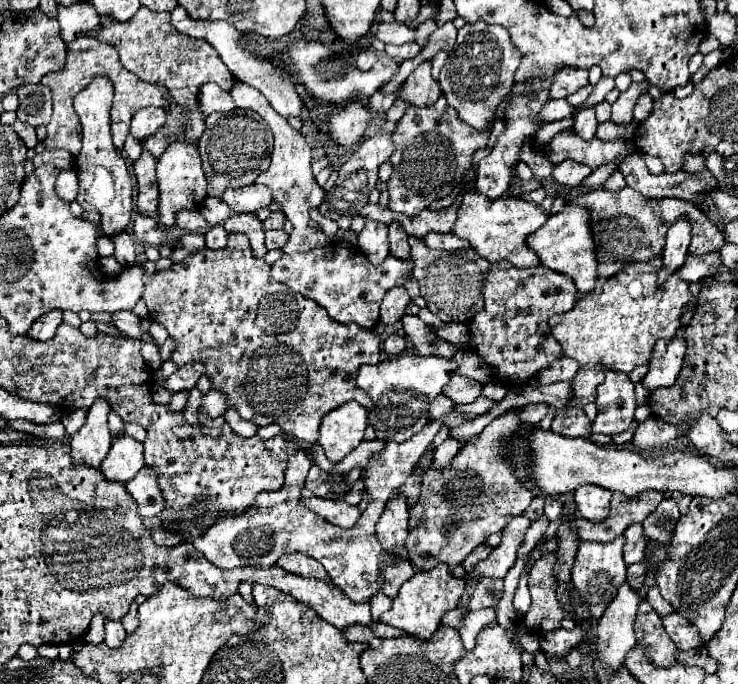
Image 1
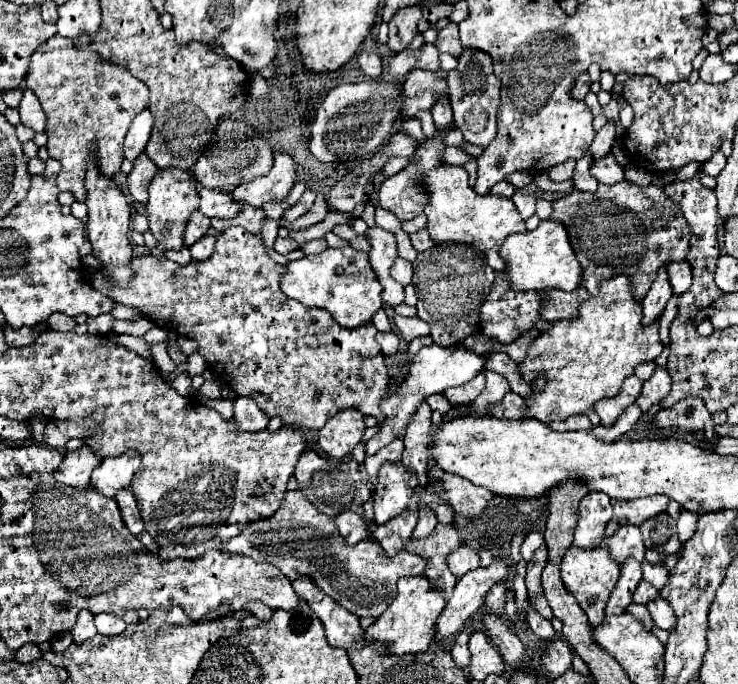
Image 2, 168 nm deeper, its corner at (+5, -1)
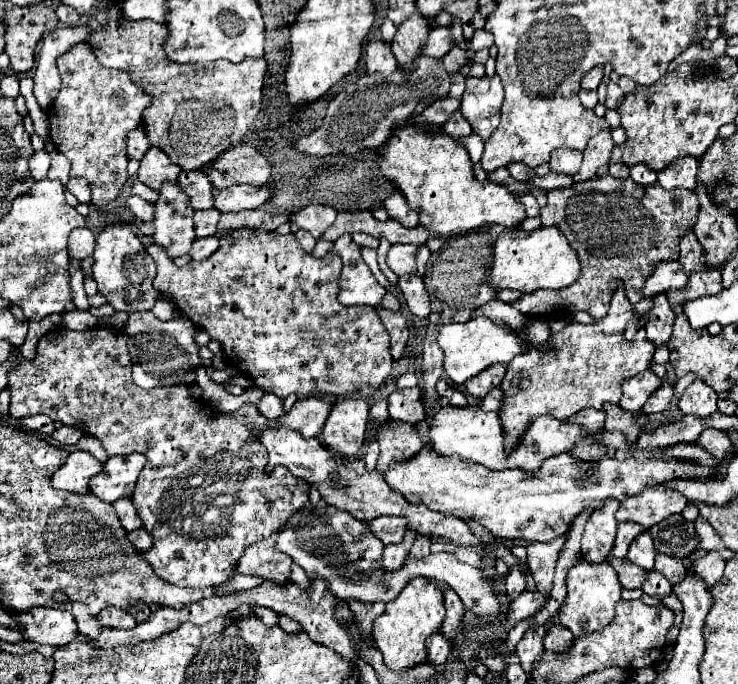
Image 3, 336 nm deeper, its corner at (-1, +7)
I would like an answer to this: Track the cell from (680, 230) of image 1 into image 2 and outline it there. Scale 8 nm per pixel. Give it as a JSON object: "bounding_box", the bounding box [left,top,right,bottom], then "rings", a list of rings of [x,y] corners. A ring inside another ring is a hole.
{"bounding_box":[641,268,673,324],"rings":[[[661,268],[659,274],[657,274],[657,280],[653,282],[653,286],[647,292],[645,300],[641,302],[641,306],[643,306],[643,320],[641,320],[641,324],[657,322],[663,316],[663,310],[665,310],[671,294],[673,292],[671,292],[671,286],[669,286],[667,272],[665,272],[665,268]]]}

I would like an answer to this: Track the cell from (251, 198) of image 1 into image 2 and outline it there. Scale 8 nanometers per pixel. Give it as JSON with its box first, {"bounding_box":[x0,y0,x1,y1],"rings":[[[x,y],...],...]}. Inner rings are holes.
{"bounding_box":[197,182,241,218],"rings":[[[197,182],[197,194],[199,194],[199,212],[203,212],[209,218],[235,218],[241,210],[237,202],[231,200],[229,194],[205,188]]]}

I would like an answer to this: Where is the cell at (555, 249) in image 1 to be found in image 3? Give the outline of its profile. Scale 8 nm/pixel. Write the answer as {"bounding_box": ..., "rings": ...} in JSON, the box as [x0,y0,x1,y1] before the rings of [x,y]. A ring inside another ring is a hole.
{"bounding_box":[491,226,581,292],"rings":[[[557,226],[527,232],[523,228],[503,230],[495,242],[495,260],[491,270],[493,288],[511,288],[519,292],[533,292],[539,288],[571,286],[581,272],[577,252]]]}

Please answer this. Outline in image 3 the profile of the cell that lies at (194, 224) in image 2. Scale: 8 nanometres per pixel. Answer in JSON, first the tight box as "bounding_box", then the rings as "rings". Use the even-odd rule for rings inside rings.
{"bounding_box":[195,208,221,238],"rings":[[[209,208],[209,210],[195,210],[195,234],[197,238],[207,238],[207,236],[215,236],[217,234],[217,222],[219,222],[221,212],[217,212],[217,208]]]}

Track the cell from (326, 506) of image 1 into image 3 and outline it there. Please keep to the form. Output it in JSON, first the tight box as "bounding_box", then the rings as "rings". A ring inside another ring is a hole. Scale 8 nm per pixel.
{"bounding_box":[369,516,407,546],"rings":[[[377,516],[369,520],[369,528],[385,546],[397,544],[403,540],[403,534],[407,530],[407,520],[395,516]]]}

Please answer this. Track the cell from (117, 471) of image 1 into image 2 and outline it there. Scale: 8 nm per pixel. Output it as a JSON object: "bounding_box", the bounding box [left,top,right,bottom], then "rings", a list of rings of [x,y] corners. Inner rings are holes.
{"bounding_box":[91,450,141,498],"rings":[[[135,450],[125,452],[117,458],[103,458],[101,466],[91,474],[91,488],[101,496],[113,498],[117,490],[127,488],[131,484],[133,474],[141,464],[141,456]]]}

